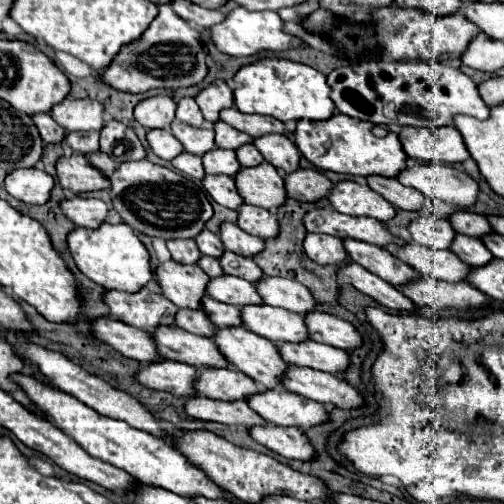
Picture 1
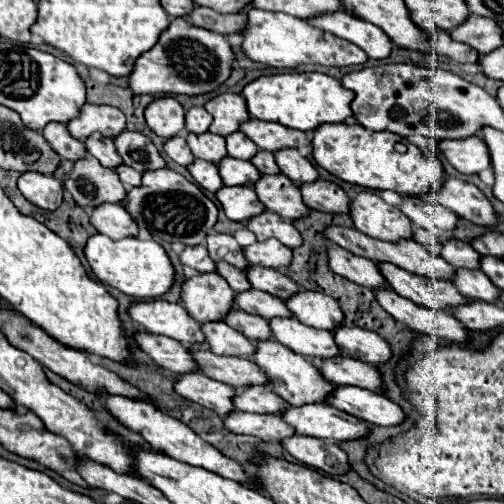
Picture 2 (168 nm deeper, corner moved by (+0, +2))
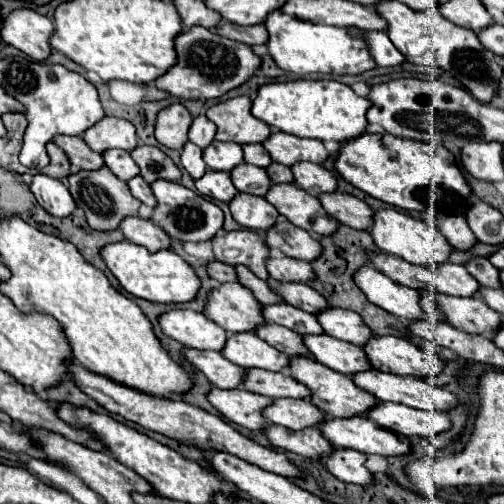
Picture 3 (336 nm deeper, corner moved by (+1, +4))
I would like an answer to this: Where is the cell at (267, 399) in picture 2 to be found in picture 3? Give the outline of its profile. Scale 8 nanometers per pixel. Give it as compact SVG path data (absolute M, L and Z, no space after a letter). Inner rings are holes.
M275 400L263 410L263 416L271 424L279 424L291 430L313 428L325 420L325 414L311 400Z

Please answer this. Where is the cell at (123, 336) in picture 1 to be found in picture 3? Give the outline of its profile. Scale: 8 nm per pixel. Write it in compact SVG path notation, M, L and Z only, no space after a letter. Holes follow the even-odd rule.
M185 348L185 358L195 368L199 368L217 388L233 390L233 388L239 388L243 384L243 378L245 378L243 368L229 362L221 352Z

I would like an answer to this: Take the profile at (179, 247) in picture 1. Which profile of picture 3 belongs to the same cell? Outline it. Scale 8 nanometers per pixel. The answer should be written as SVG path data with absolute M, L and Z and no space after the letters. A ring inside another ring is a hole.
M209 262L209 276L217 282L237 282L237 272L233 266L223 262Z

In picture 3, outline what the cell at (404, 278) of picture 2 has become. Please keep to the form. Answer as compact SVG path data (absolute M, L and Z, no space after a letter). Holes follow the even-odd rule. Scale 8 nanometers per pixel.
M421 292L423 296L433 296L439 304L439 308L445 312L447 322L467 334L479 334L491 338L499 328L503 318L499 312L491 310L481 298L455 298L455 296L443 296L443 294L431 294Z

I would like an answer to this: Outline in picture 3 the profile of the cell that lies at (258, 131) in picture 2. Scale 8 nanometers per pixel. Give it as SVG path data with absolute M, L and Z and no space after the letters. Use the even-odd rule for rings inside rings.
M275 132L271 140L267 140L265 148L269 150L273 162L293 166L297 162L315 162L323 164L329 158L329 152L325 150L323 142L319 140L299 140L297 136L287 136L283 132Z

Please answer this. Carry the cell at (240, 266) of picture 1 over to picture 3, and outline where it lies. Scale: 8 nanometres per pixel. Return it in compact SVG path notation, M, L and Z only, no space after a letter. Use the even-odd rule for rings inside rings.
M269 280L269 284L283 296L283 300L287 304L291 304L303 312L315 314L315 312L327 310L327 306L329 306L329 302L307 284L305 286L303 284L279 284L275 280Z

